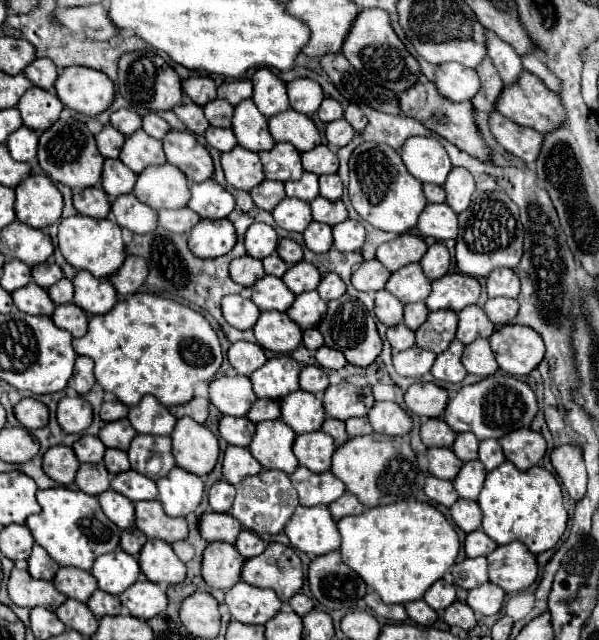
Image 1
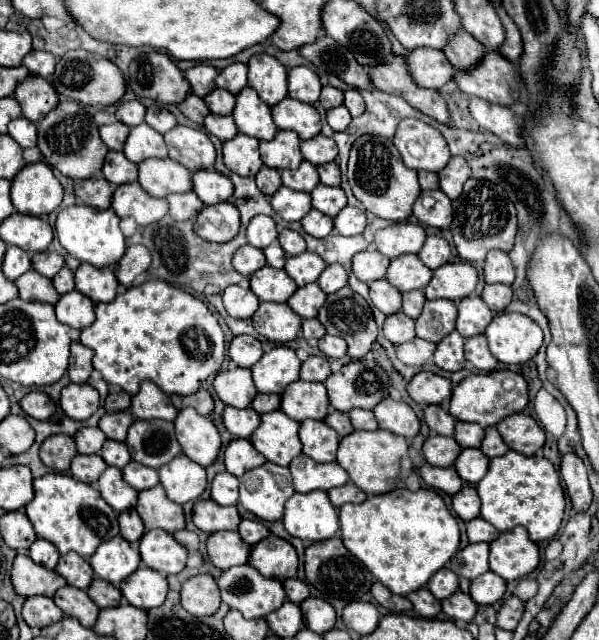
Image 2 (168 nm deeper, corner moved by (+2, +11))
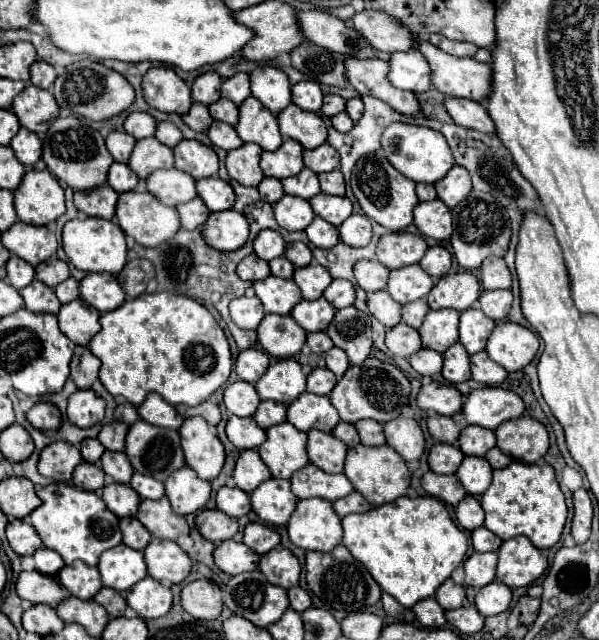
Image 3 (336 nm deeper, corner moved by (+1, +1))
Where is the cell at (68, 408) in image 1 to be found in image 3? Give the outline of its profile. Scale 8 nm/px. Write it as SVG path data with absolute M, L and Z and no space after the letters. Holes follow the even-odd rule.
M93 389L77 391L69 397L67 417L77 427L93 427L105 417L105 399Z

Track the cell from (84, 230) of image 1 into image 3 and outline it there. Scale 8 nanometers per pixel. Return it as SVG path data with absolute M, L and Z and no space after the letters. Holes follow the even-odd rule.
M87 217L87 219L71 219L63 227L63 249L69 257L69 261L86 273L107 272L112 275L119 274L127 261L127 245L125 245L125 233L119 225L107 219Z

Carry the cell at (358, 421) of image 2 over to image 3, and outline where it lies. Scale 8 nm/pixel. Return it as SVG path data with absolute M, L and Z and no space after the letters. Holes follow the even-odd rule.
M363 419L359 423L355 423L361 443L363 445L383 445L385 443L385 435L383 435L383 425L373 421L373 419Z

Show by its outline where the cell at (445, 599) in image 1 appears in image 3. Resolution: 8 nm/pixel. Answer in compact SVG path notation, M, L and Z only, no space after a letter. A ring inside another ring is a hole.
M447 579L435 593L435 599L437 603L443 607L443 609L457 609L463 605L465 601L465 587L463 585L457 585L453 583L451 579Z

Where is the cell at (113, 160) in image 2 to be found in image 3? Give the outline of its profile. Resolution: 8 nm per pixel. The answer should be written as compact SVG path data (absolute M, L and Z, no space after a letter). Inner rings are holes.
M113 163L111 165L111 169L109 169L109 185L117 193L133 191L137 181L139 181L139 177L129 169L129 165L125 165L125 163Z

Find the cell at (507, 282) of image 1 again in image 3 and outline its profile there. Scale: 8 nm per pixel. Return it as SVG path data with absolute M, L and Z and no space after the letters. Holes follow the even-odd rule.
M487 257L481 265L483 289L511 289L511 273L501 257Z

